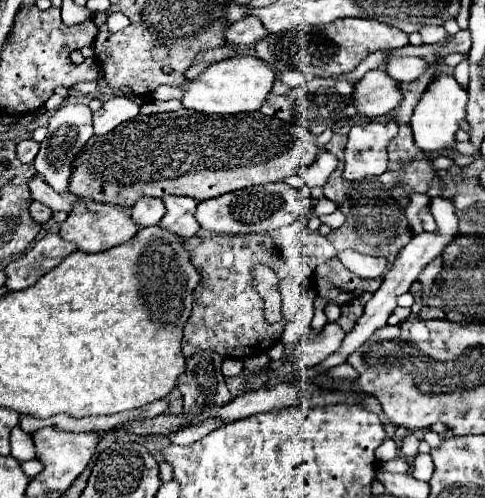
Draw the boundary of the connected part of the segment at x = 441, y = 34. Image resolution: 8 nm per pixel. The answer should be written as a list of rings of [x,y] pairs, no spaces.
[[[425,25],[421,31],[424,44],[435,44],[443,41],[447,37],[447,31],[443,27],[435,27],[435,25]]]

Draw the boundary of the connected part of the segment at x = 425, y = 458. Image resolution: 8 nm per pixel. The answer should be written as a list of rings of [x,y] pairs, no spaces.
[[[419,454],[413,462],[413,477],[421,481],[429,481],[434,471],[434,464],[429,454]]]

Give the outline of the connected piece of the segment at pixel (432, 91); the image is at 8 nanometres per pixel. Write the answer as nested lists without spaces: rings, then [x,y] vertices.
[[[441,73],[435,81],[429,83],[421,101],[415,107],[411,117],[411,129],[415,137],[415,145],[421,151],[445,151],[455,143],[455,133],[461,129],[461,121],[467,115],[467,91],[453,79],[449,73]]]

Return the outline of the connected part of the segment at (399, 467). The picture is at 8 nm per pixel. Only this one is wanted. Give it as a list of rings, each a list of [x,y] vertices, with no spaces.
[[[397,456],[392,460],[384,462],[382,468],[392,473],[406,473],[410,465],[404,457]]]

